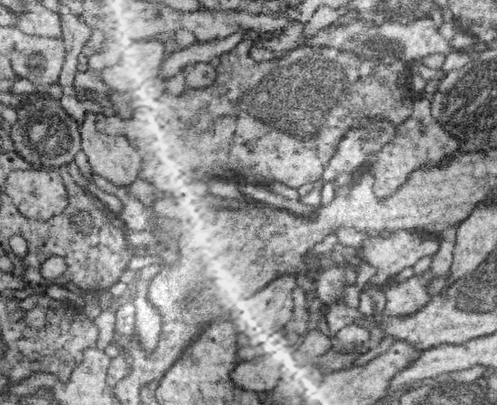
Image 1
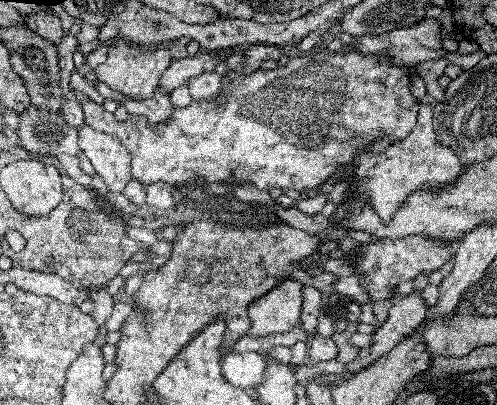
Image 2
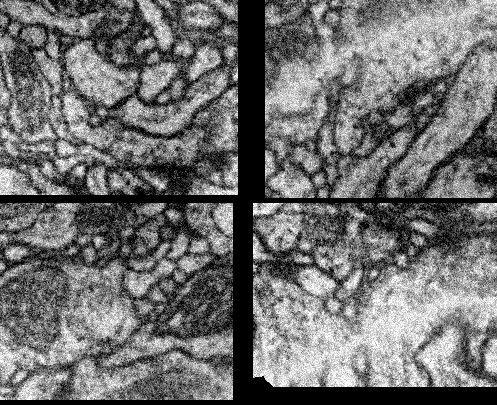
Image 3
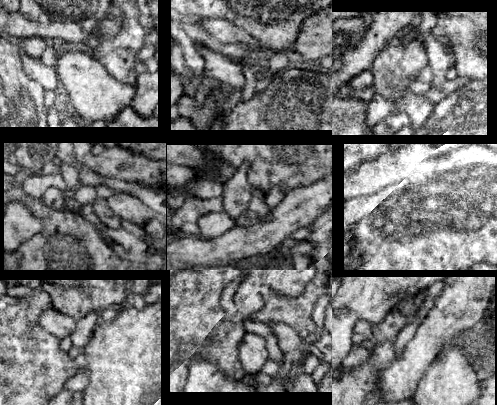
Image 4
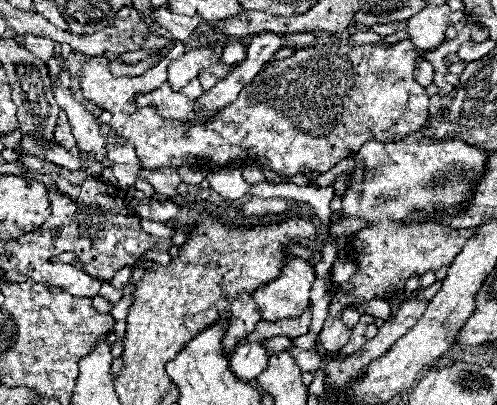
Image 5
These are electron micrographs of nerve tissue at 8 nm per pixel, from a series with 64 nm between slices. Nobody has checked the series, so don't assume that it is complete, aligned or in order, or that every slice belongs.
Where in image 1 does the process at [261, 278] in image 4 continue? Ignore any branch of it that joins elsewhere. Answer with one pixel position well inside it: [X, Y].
[266, 312]

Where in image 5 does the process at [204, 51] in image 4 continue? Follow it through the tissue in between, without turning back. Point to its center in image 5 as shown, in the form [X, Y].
[235, 53]

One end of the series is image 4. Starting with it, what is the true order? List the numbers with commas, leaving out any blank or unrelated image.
4, 3, 5, 2, 1

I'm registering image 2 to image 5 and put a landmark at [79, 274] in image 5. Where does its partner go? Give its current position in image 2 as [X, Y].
[69, 286]

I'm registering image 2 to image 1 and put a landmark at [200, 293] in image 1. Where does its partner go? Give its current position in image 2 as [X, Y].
[194, 288]

